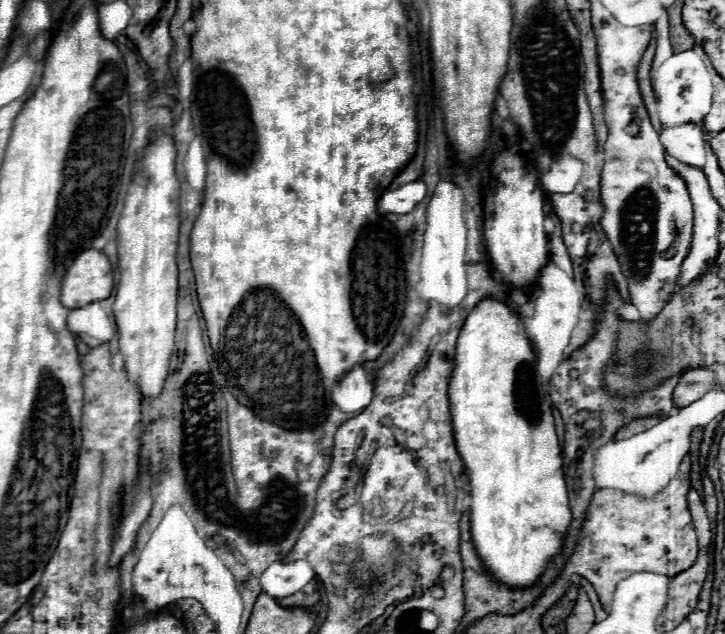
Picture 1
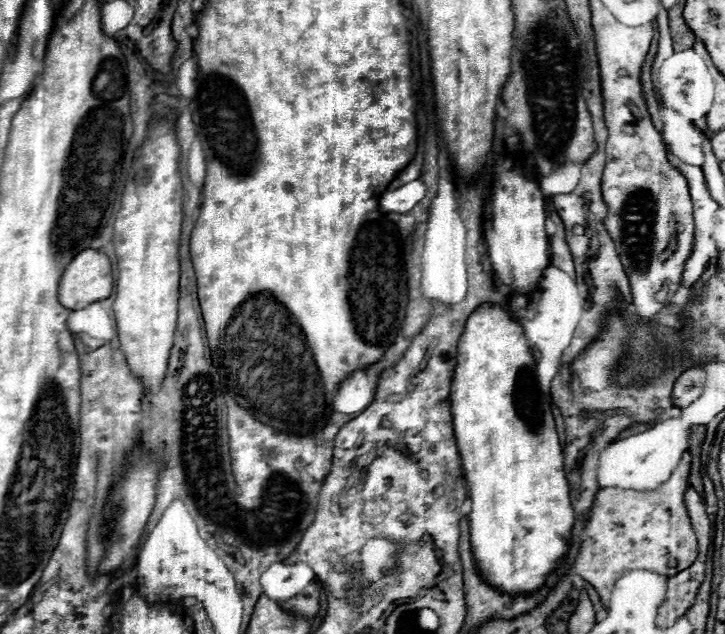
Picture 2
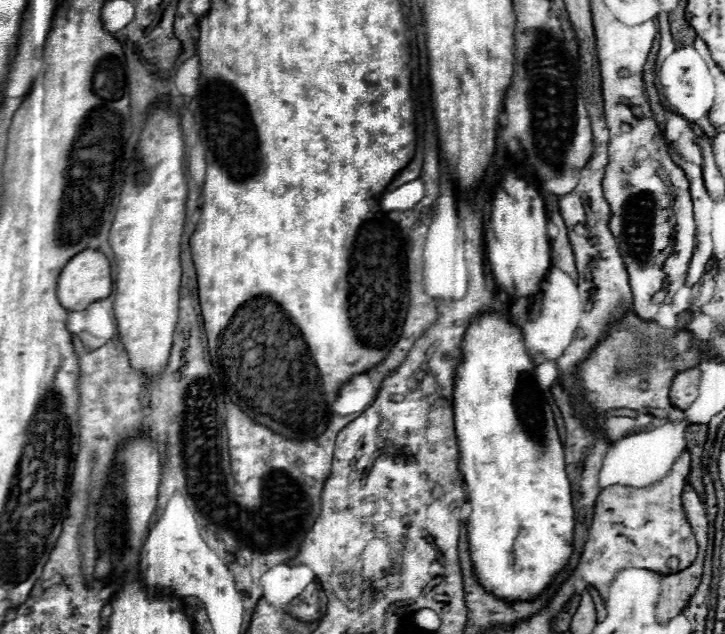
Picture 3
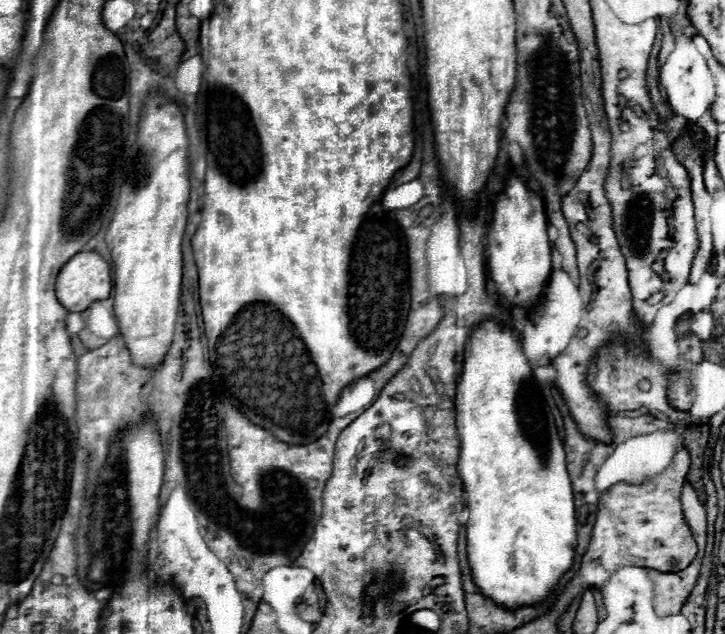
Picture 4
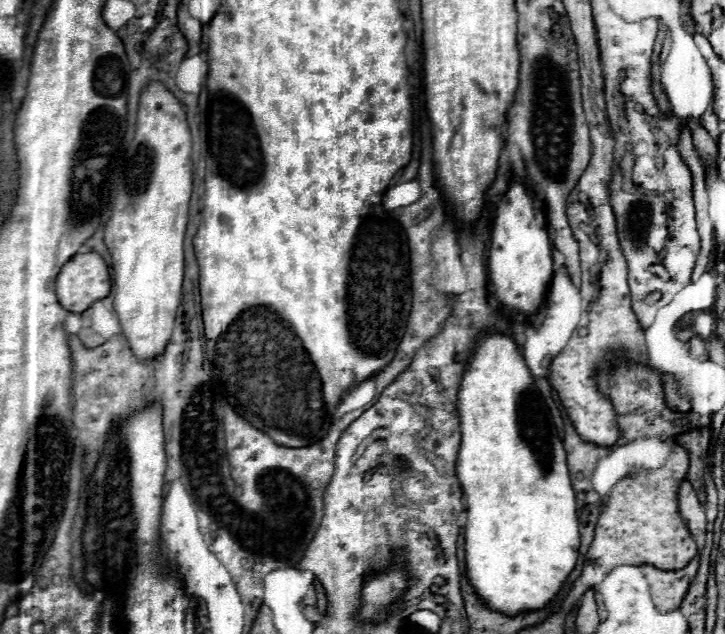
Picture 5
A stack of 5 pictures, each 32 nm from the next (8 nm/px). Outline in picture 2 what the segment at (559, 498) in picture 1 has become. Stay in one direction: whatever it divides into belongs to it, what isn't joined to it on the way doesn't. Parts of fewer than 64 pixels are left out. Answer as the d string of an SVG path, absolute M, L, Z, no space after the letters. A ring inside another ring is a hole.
M484 304L468 318L458 344L458 364L452 378L450 400L462 474L472 500L472 512L468 516L470 544L478 574L496 592L508 596L534 594L568 554L574 510L570 506L564 454L556 434L554 416L538 386L536 360L526 346L522 326L512 320L504 308Z

